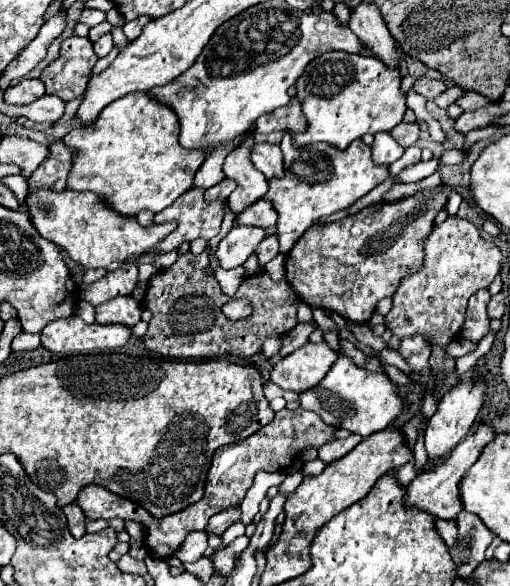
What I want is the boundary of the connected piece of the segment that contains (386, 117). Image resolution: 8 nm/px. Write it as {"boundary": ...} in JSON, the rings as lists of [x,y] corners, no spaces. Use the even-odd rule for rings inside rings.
{"boundary":[[[330,51],[316,57],[296,83],[308,129],[306,133],[290,133],[294,145],[328,143],[336,149],[346,149],[366,133],[390,131],[406,113],[406,95],[400,89],[400,81],[402,75],[376,57],[350,55],[346,51]]]}

